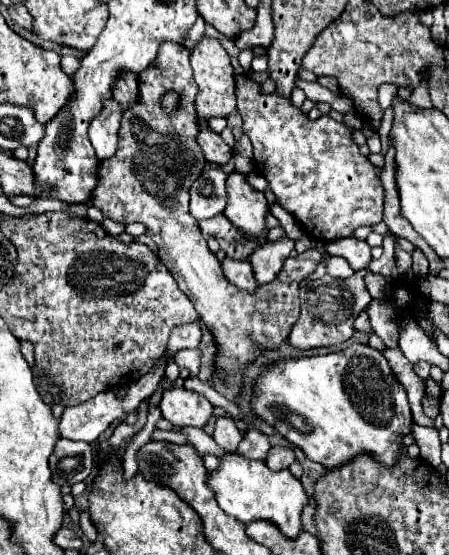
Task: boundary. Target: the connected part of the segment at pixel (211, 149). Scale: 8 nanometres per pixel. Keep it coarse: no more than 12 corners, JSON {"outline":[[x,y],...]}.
{"outline":[[198,121],[198,143],[208,163],[226,165],[232,149]]}

